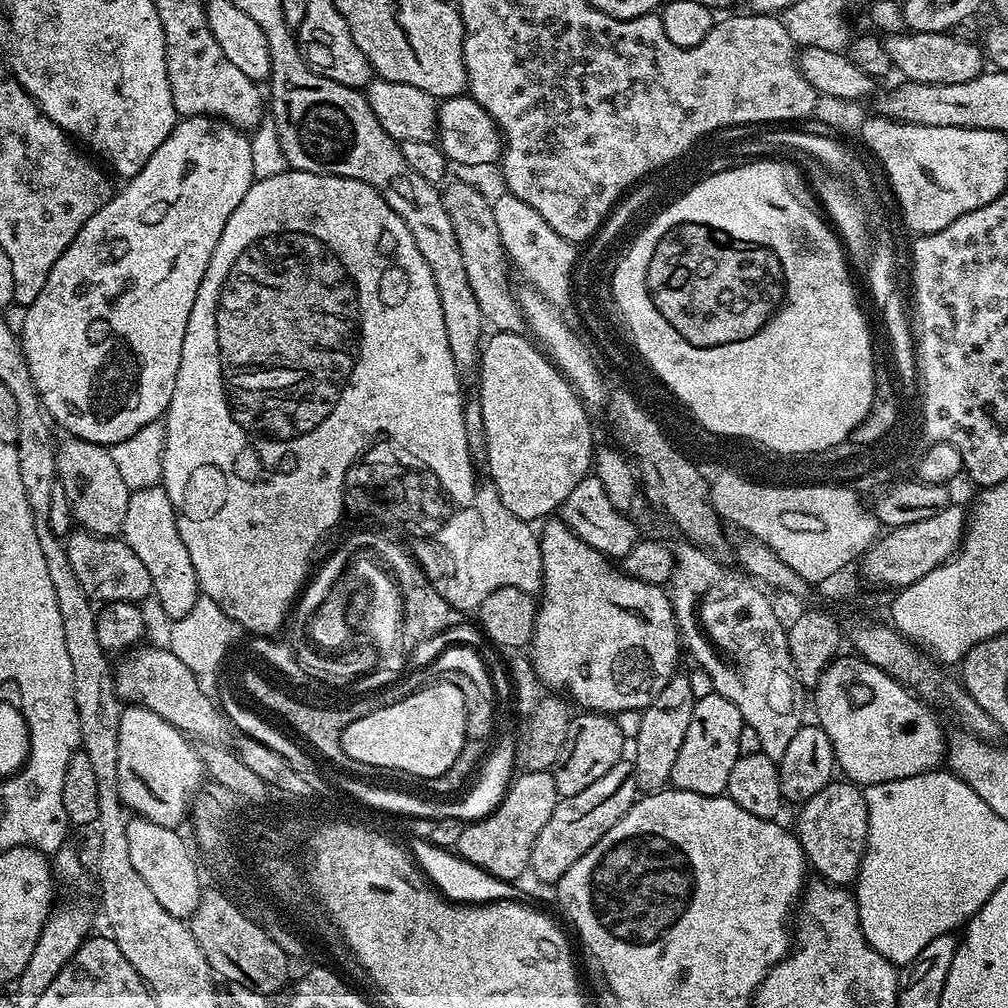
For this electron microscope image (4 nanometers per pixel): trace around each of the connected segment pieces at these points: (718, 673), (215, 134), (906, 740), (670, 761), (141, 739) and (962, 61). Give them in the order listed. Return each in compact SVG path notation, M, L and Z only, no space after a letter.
M680 542L680 545L675 545L674 555L676 570L670 581L672 612L676 616L678 635L687 655L689 652L700 663L701 670L708 675L708 680L712 683L711 691L717 692L719 696L738 706L738 714L742 714L747 731L751 735L753 732L760 743L757 744L759 751L779 762L782 754L786 754L794 734L798 734L798 730L806 723L806 686L796 673L794 662L788 653L785 621L780 621L775 606L768 601L769 593L763 587L757 586L735 567L727 568L723 559L713 556L705 548L700 548L697 544Z
M185 116L177 119L166 142L154 150L146 166L142 166L142 170L138 170L138 174L125 183L128 185L121 192L119 189L111 200L107 200L102 210L95 212L84 223L82 230L78 230L74 242L62 250L62 258L54 262L50 278L46 278L46 286L42 286L38 298L34 298L34 302L23 309L24 321L20 328L18 324L18 339L45 412L57 425L60 423L68 431L69 437L111 446L130 438L130 434L136 434L142 430L142 426L157 423L167 413L170 398L174 398L174 382L182 362L182 338L186 338L186 326L190 322L190 310L194 310L194 298L198 298L198 286L202 286L213 267L212 255L219 244L221 247L232 215L241 211L246 194L253 191L255 180L254 165L250 159L250 139L241 129L215 116Z
M855 654L841 655L829 664L814 685L816 716L819 726L826 730L830 746L834 746L837 769L851 783L867 786L885 784L891 780L911 780L923 777L931 768L943 765L946 760L946 736L940 729L940 720L927 708L925 701L908 691L890 674L878 670L870 662Z
M677 674L672 676L666 686L662 686L662 694L658 694L658 698L654 698L654 702L650 702L639 713L634 767L641 789L660 790L671 781L678 754L682 750L682 738L686 738L686 730L690 730L690 718L694 714L697 699L698 692L692 689L691 678Z
M128 706L120 713L118 726L118 794L129 813L158 822L158 826L179 829L180 823L190 816L193 795L205 777L204 764L200 761L197 745L183 732L178 731L166 718L158 718L154 710Z
M909 31L907 34L892 34L883 41L886 51L889 52L889 58L892 60L892 67L896 72L900 71L905 81L914 84L953 84L954 82L970 82L970 78L979 76L986 68L986 53L979 43L971 44L968 40L963 40L962 37L956 36L960 34L953 34L952 32L914 32Z

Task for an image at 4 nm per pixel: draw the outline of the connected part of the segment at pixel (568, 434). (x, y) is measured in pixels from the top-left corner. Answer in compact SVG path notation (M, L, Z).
M493 331L485 339L480 349L478 399L482 422L486 425L486 467L492 475L489 476L490 482L498 490L498 498L502 498L510 514L537 522L551 517L555 508L556 511L563 509L566 498L570 498L570 490L574 490L574 486L578 486L578 482L589 475L594 464L594 443L592 424L588 421L590 412L585 402L576 395L568 379L551 359L527 338L520 332Z

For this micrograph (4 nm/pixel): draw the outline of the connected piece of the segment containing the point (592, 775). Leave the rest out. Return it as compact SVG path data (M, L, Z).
M588 710L579 716L573 715L566 742L562 746L562 754L558 754L556 767L551 769L552 777L556 783L557 793L561 797L579 794L581 790L586 790L586 786L591 786L593 782L598 782L606 770L610 770L614 765L621 763L624 752L624 732L615 724L613 717L608 714L599 714Z

